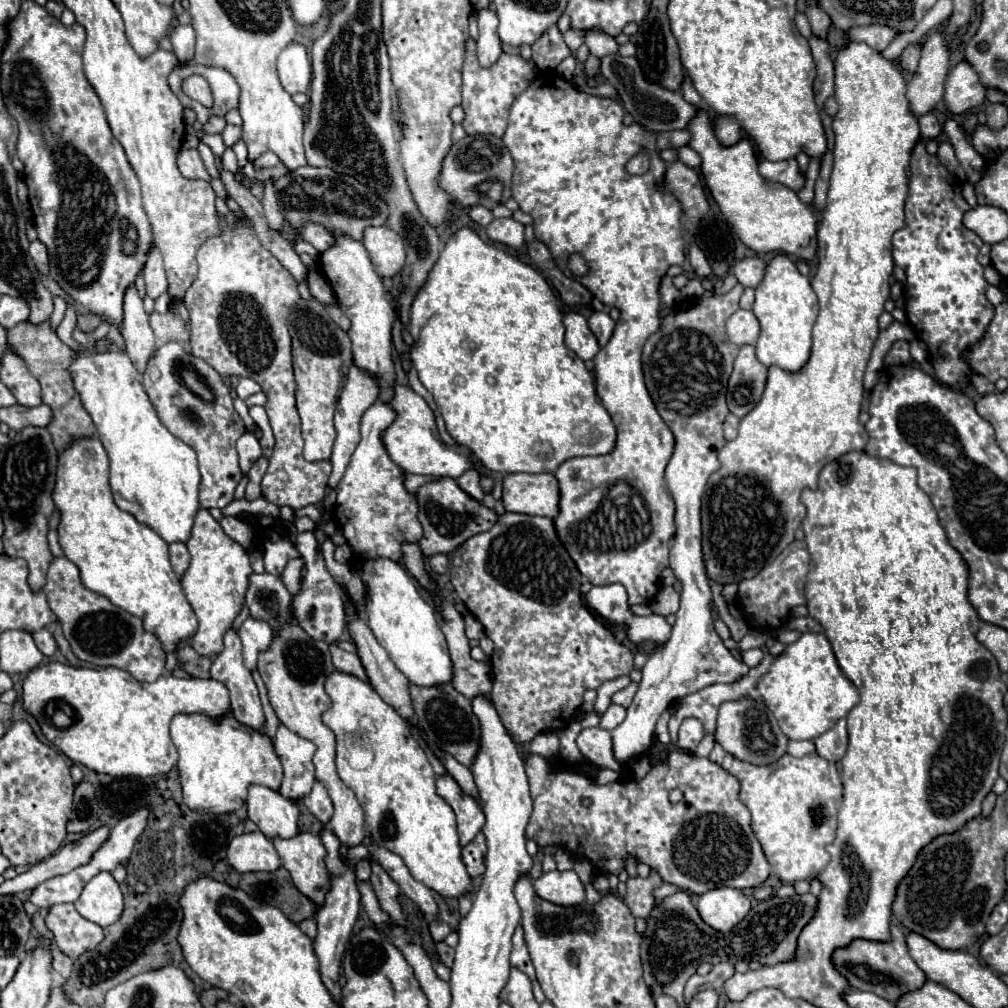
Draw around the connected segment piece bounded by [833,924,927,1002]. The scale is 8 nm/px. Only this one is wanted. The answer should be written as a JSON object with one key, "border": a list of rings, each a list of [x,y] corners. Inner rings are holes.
{"border":[[[893,924],[891,926],[891,942],[855,940],[849,948],[841,948],[835,952],[835,956],[833,956],[835,966],[849,980],[851,988],[873,992],[877,996],[883,996],[889,1002],[897,1002],[903,994],[915,992],[927,982],[925,972],[915,964],[915,960],[911,958],[909,950],[907,950],[905,936],[907,936],[907,930]]]}

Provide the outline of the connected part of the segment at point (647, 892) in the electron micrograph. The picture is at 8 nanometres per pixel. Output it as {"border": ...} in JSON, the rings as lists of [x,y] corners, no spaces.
{"border":[[[651,870],[651,874],[647,878],[639,878],[639,876],[631,878],[629,876],[627,894],[625,894],[623,900],[625,900],[625,904],[629,906],[629,910],[631,910],[631,914],[635,918],[643,918],[643,920],[649,918],[651,910],[657,904],[657,898],[653,896],[653,892],[661,884],[663,884],[663,880],[661,880],[661,876],[655,870]]]}

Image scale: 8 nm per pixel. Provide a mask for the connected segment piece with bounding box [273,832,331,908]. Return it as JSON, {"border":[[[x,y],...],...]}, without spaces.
{"border":[[[299,832],[291,840],[273,840],[283,868],[289,870],[295,888],[307,896],[317,908],[323,908],[325,896],[331,890],[331,874],[325,866],[327,850],[323,842],[309,834]]]}

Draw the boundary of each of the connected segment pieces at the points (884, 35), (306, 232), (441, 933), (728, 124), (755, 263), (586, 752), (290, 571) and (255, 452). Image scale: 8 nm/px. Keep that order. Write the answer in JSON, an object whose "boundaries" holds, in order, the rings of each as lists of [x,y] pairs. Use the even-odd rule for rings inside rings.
{"boundaries":[[[[871,24],[871,26],[859,26],[859,28],[851,28],[845,34],[847,42],[865,42],[871,48],[875,48],[877,52],[885,50],[889,46],[889,42],[895,38],[897,34],[891,32],[891,28],[887,26],[879,26],[879,24]]],[[[307,222],[305,226],[303,226],[303,230],[301,230],[301,238],[303,240],[307,240],[309,244],[313,244],[319,252],[325,252],[329,246],[333,246],[333,236],[323,228],[323,226],[319,226],[319,224],[315,224],[315,222]]],[[[433,920],[433,922],[429,924],[429,930],[431,930],[431,936],[433,936],[433,940],[435,940],[435,942],[441,942],[441,940],[451,932],[449,924],[441,926],[441,922],[439,922],[439,920]]],[[[721,116],[719,120],[719,128],[715,128],[715,136],[719,140],[721,146],[733,146],[741,140],[741,128],[737,124],[735,118],[731,116]]],[[[743,258],[731,268],[731,272],[745,288],[747,286],[757,288],[765,276],[765,268],[767,268],[767,262],[761,258]]],[[[585,728],[577,736],[577,746],[581,754],[599,764],[601,768],[611,768],[611,770],[621,770],[619,762],[613,758],[613,740],[611,734],[603,728]]],[[[295,558],[291,560],[283,574],[281,574],[281,582],[285,584],[285,588],[291,592],[291,594],[297,594],[299,592],[299,584],[301,584],[301,568],[303,568],[303,560],[301,558]]],[[[245,432],[239,440],[237,440],[237,452],[239,452],[239,466],[243,472],[249,472],[249,468],[255,464],[255,460],[261,456],[261,446],[259,440]]]]}

